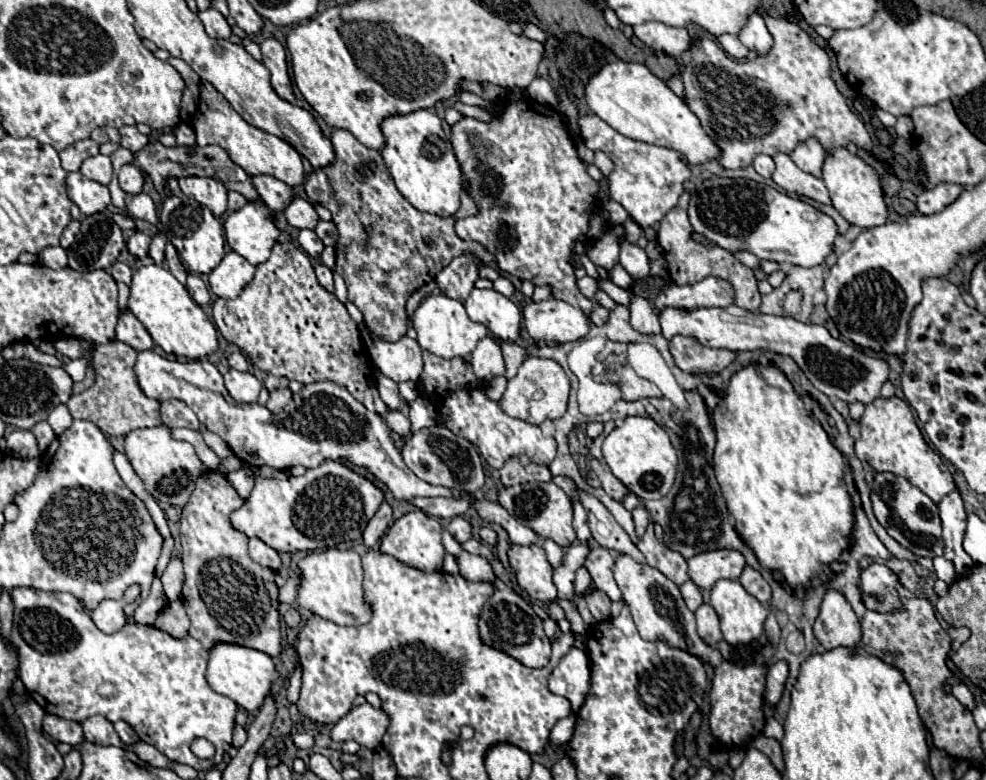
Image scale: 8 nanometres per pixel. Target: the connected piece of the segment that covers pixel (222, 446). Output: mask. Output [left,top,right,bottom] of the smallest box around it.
[205,432,233,458]

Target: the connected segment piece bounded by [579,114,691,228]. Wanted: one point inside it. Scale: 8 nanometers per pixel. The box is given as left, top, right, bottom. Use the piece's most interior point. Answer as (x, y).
(648, 180)

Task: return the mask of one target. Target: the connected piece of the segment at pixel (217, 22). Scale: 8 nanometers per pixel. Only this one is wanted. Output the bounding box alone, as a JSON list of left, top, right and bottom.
[199,8,231,38]

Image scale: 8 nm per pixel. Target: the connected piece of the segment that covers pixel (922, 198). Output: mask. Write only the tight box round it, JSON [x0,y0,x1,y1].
[917,184,963,214]

